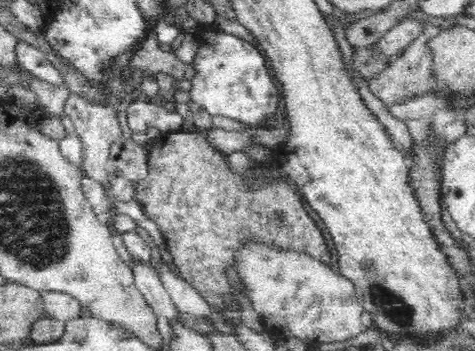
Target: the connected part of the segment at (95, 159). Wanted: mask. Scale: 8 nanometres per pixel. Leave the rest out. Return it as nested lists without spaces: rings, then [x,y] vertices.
[[[71,93],[68,100],[64,102],[66,116],[74,122],[76,132],[79,139],[82,141],[83,161],[81,169],[90,178],[103,184],[107,190],[110,184],[108,176],[109,154],[112,148],[112,143],[121,137],[122,130],[118,119],[118,100],[111,100],[108,103],[94,103],[84,99],[84,97]]]

